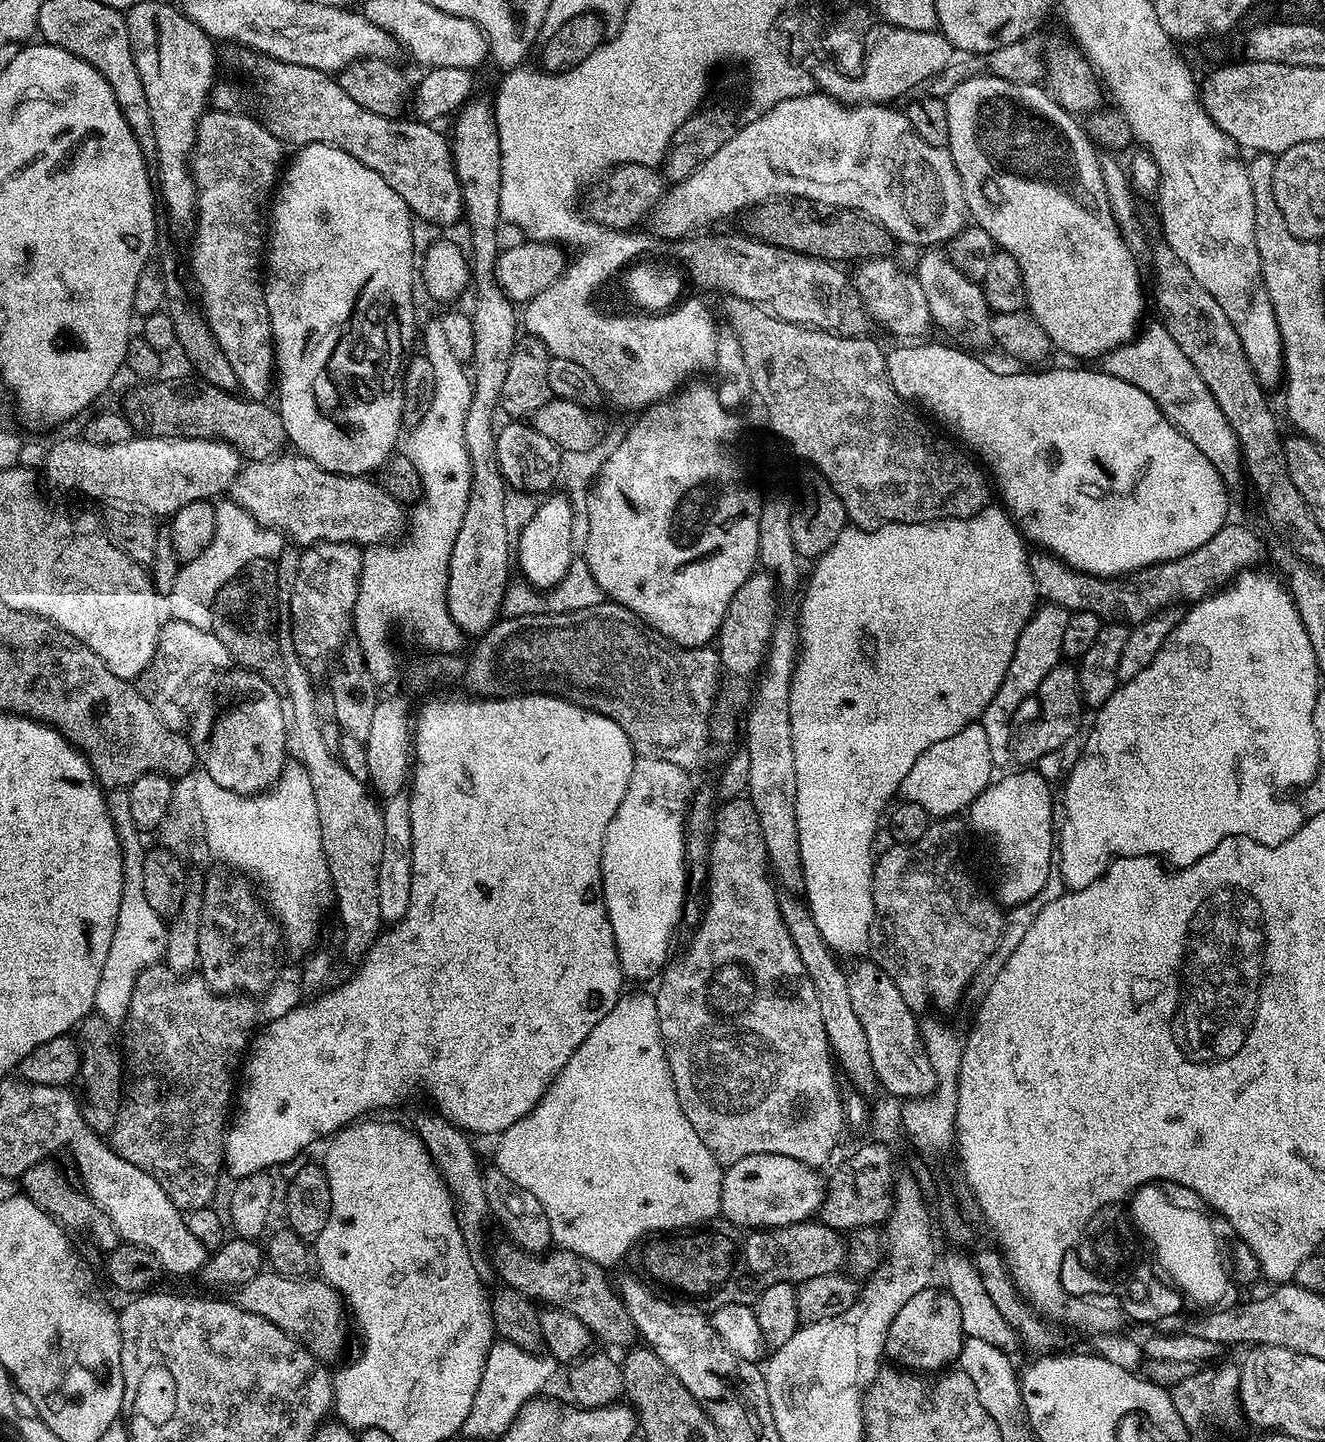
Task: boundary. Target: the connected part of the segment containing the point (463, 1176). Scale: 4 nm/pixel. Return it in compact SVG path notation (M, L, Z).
M435 1111L420 1112L416 1116L414 1131L420 1137L432 1159L436 1162L436 1170L450 1192L454 1193L455 1203L458 1205L458 1219L469 1237L480 1232L480 1224L490 1220L486 1190L484 1189L484 1176L481 1165L476 1165L476 1156L468 1145L469 1137L455 1124L445 1120Z

